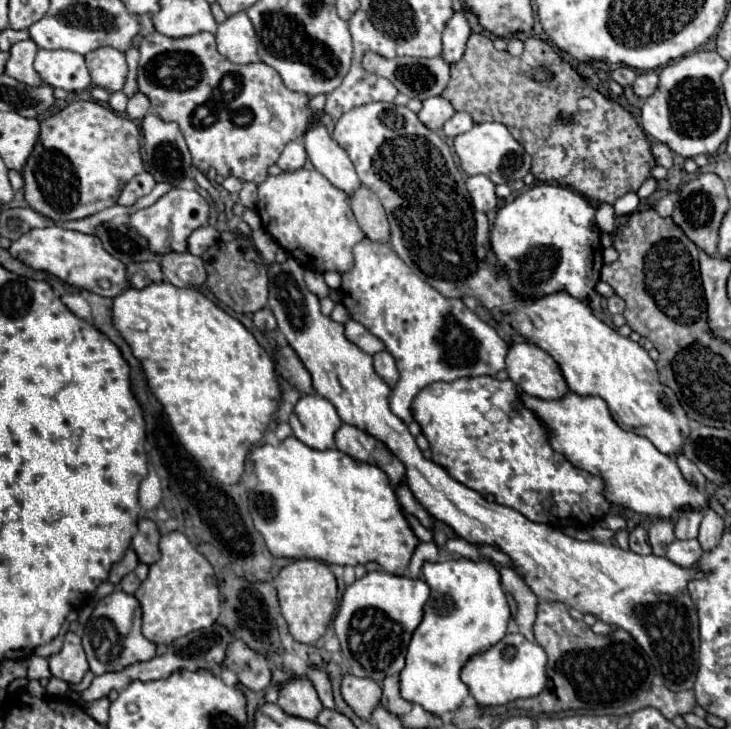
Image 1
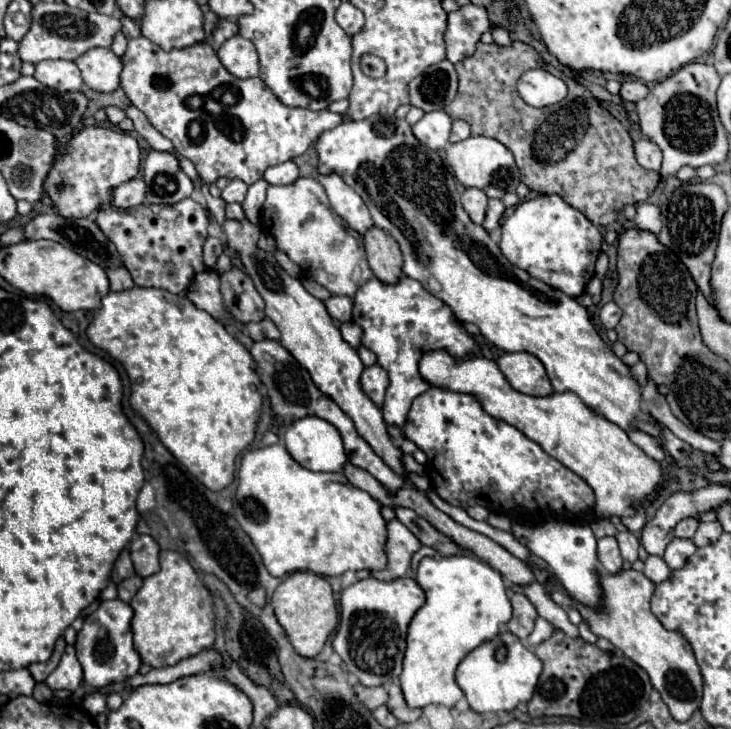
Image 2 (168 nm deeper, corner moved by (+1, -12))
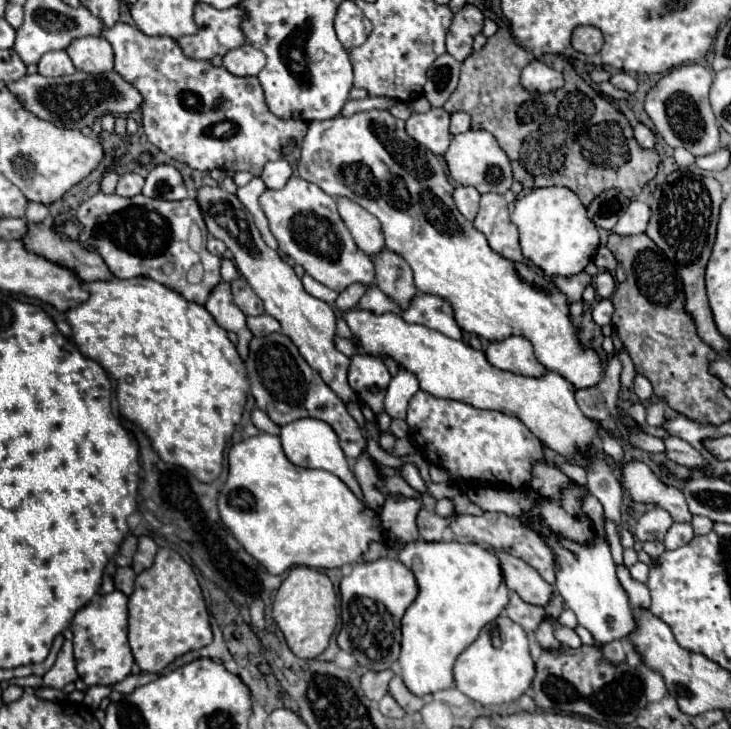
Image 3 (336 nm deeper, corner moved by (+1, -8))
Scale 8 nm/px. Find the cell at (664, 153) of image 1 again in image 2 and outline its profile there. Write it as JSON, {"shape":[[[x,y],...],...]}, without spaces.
{"shape":[[[639,140],[635,144],[635,156],[637,156],[637,162],[647,168],[647,170],[659,170],[661,168],[661,152],[659,152],[659,146],[653,144],[651,140]]]}

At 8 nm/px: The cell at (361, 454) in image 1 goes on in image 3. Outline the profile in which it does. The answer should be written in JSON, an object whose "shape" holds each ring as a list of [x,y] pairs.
{"shape":[[[493,550],[499,560],[501,560],[501,570],[505,576],[505,582],[509,586],[509,590],[517,592],[521,596],[521,600],[525,600],[527,604],[535,604],[535,606],[547,606],[551,596],[553,596],[553,586],[547,584],[539,572],[535,572],[535,568],[531,568],[527,562],[509,556],[505,552],[497,552]]]}

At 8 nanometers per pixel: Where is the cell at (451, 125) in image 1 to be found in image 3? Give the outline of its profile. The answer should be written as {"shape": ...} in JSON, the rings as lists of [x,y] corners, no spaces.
{"shape":[[[465,112],[451,114],[451,134],[461,134],[471,128],[471,118]]]}

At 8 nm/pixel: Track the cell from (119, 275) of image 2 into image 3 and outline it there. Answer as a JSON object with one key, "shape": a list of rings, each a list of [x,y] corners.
{"shape":[[[47,216],[39,224],[31,224],[21,242],[33,254],[39,254],[63,268],[69,268],[83,282],[113,278],[99,254],[89,252],[81,244],[67,240],[67,236],[59,236],[59,232],[55,232],[53,216]]]}

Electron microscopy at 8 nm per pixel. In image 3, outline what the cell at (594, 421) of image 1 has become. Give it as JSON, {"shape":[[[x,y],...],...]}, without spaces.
{"shape":[[[351,308],[341,318],[359,340],[365,354],[375,358],[393,358],[401,368],[413,372],[421,390],[437,396],[465,402],[473,408],[499,410],[519,418],[543,444],[569,460],[581,460],[583,452],[597,438],[595,422],[581,414],[575,402],[575,388],[557,372],[545,372],[539,378],[527,378],[491,366],[483,352],[473,350],[461,340],[443,336],[423,324],[409,324],[395,312],[373,314],[369,310]]]}

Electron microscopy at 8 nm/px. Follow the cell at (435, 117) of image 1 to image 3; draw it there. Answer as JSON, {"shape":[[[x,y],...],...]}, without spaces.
{"shape":[[[431,108],[425,114],[413,112],[405,122],[407,134],[429,152],[445,154],[451,142],[449,114],[443,108]]]}

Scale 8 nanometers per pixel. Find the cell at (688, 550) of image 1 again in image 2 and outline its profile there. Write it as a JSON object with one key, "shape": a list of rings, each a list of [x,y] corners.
{"shape":[[[675,538],[675,540],[667,546],[663,560],[667,562],[667,566],[669,566],[671,570],[683,568],[683,564],[687,564],[687,560],[695,554],[695,550],[697,550],[697,548],[695,548],[693,542],[683,540],[683,538]]]}

